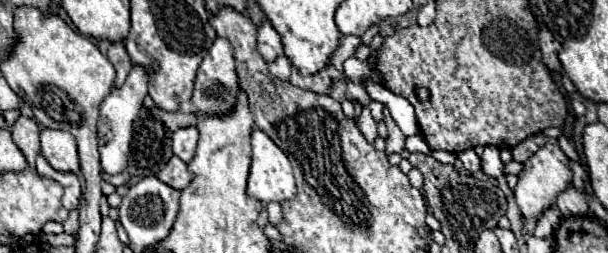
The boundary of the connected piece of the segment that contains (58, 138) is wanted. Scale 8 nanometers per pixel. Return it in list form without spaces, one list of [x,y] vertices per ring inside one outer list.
[[[42,129],[40,143],[42,143],[44,159],[56,171],[62,171],[62,173],[78,173],[80,171],[78,151],[74,145],[74,137],[70,137],[70,133],[62,133],[62,131],[54,131],[54,129]]]

